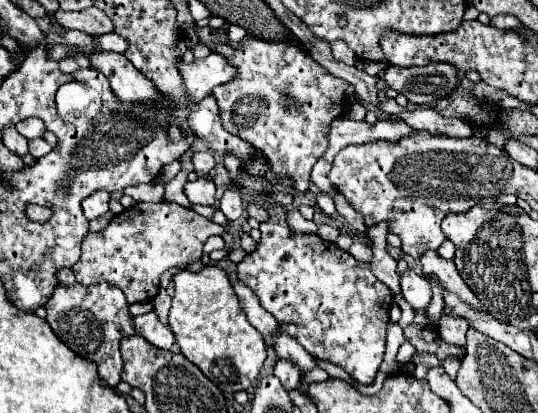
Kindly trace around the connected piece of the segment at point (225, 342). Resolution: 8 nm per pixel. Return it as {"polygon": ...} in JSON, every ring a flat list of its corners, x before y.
{"polygon":[[207,265,201,273,181,271,175,275,169,327,175,333,179,351,221,391,237,393,255,385,265,361,265,343,259,331,247,321,243,309,239,309,229,275,221,267]]}

